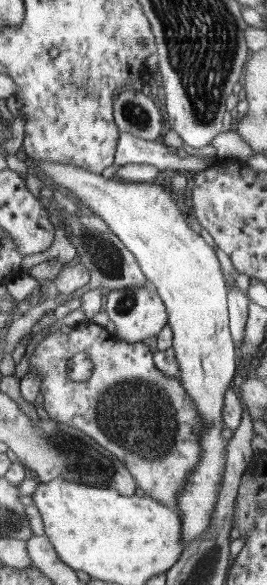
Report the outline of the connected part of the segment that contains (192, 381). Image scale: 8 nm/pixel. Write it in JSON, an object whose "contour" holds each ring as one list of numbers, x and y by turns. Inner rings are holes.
{"contour":[[34,160,34,167,60,189,66,188,83,206,106,222,109,230,134,253,165,306,167,325,172,333,171,347,178,365,178,378,197,405,198,415,202,419,201,460,176,496,182,540,186,548,192,539,200,538,208,529,212,509,222,486,226,465,226,439,221,436,224,425,222,399,225,398,228,389,226,386,232,382,236,370,234,342,230,338,231,334,228,334,226,290,216,254,196,232,184,224,174,200,162,186,130,182,117,177,108,179,90,169,74,164,55,164,54,161]]}

